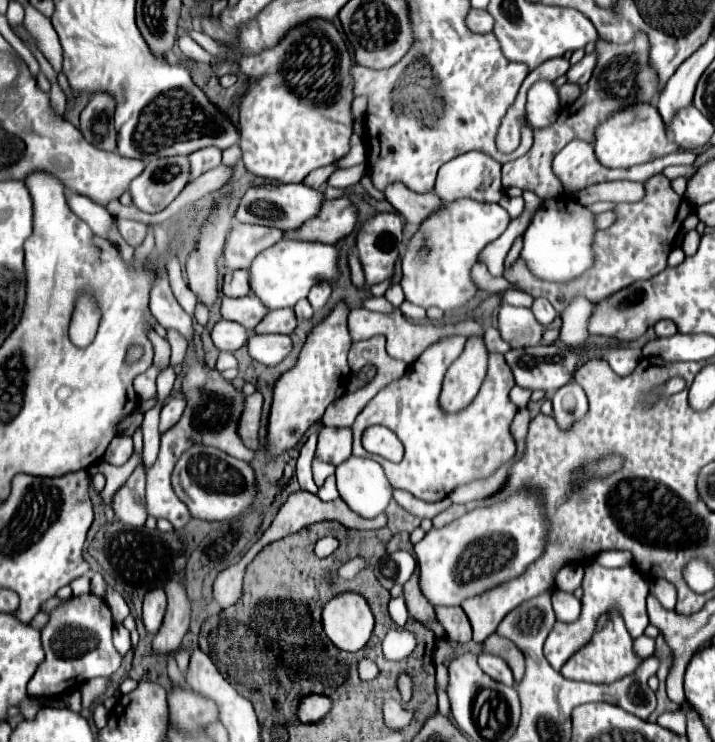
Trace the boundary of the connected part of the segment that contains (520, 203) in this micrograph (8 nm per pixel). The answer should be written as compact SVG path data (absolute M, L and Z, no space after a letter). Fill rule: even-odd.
M504 197L504 199L500 199L498 201L508 213L510 213L510 217L514 219L514 217L520 217L522 215L522 211L524 211L524 199L522 197Z

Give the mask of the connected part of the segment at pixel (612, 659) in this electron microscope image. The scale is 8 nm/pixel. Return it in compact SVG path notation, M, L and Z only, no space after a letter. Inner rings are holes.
M610 609L606 615L609 620L600 632L596 632L592 641L577 651L561 668L560 673L572 681L604 683L620 681L637 669L642 660L633 651L633 639L627 631L624 620L616 609Z

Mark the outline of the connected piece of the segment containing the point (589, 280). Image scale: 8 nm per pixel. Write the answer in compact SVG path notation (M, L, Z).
M662 173L650 177L644 185L646 185L646 197L638 203L620 203L614 209L618 213L616 223L596 233L596 239L594 239L596 263L588 273L572 281L572 285L570 283L554 285L554 283L546 283L546 281L532 277L532 273L526 269L522 259L518 259L510 271L504 271L504 277L516 287L520 287L522 291L530 293L532 297L546 297L558 313L564 311L570 297L574 297L576 293L584 295L592 303L598 303L600 299L610 297L612 293L632 285L638 279L654 277L656 273L660 273L664 267L667 267L668 253L672 251L672 245L682 227L682 221L690 213L694 213L694 207L688 205L686 199L678 197L672 191L670 181Z

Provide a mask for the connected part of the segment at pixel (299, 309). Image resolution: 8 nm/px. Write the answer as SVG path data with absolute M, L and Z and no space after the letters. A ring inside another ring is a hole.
M306 299L296 303L296 307L294 307L294 313L296 313L296 319L298 319L298 321L312 319L312 315L314 315L314 311L312 311L312 307L310 307L310 303L308 303Z

